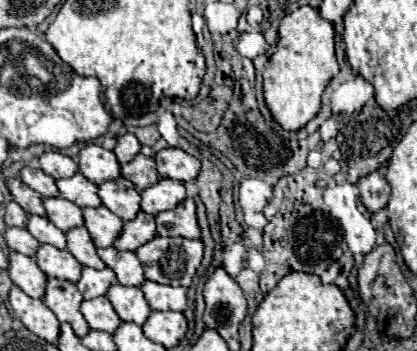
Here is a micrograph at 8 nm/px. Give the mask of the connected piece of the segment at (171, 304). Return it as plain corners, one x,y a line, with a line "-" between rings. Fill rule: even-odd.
144,281
142,287
148,305
154,311
184,311
186,309
186,287
172,287
160,285
152,281

